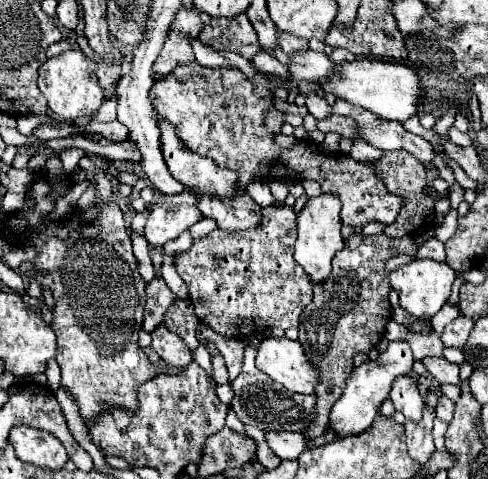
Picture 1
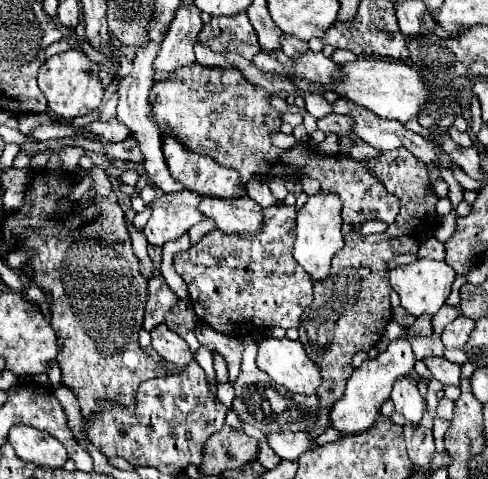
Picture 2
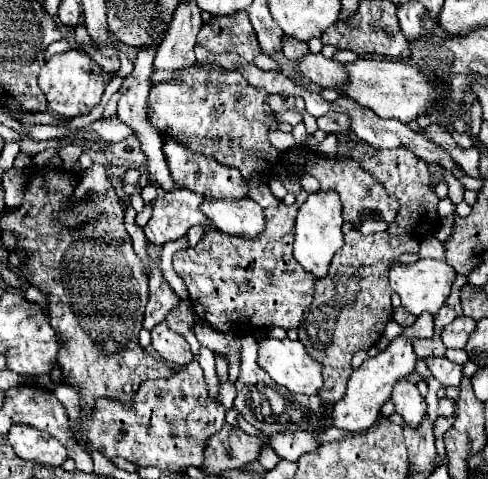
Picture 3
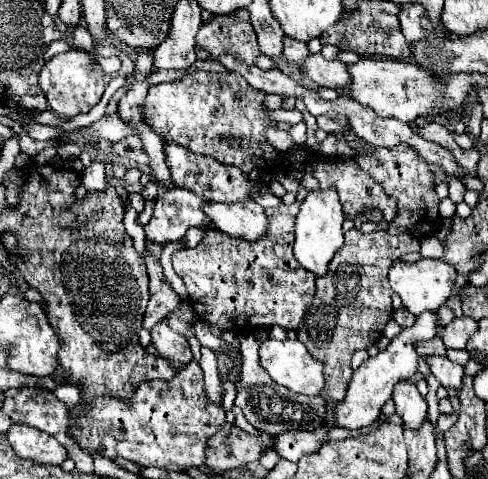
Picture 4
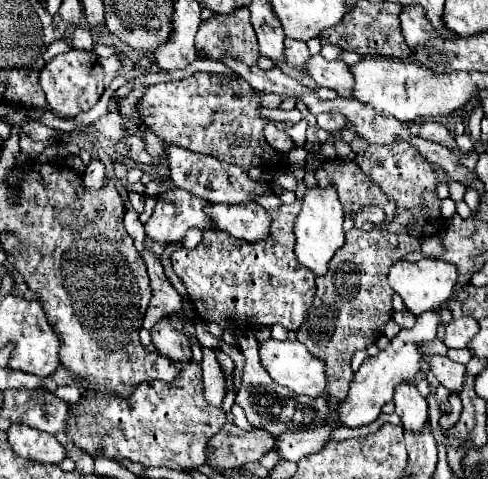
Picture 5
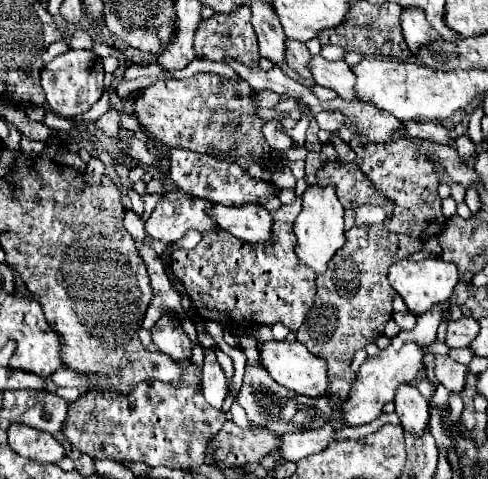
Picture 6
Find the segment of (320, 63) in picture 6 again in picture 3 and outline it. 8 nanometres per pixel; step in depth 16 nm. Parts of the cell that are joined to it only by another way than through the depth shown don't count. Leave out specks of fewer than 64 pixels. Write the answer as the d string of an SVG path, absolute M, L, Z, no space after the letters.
M308 52L294 68L300 76L304 76L324 88L330 88L332 84L338 84L340 80L344 80L344 72L340 72L340 68L344 68L344 64L328 60L320 52L318 54Z

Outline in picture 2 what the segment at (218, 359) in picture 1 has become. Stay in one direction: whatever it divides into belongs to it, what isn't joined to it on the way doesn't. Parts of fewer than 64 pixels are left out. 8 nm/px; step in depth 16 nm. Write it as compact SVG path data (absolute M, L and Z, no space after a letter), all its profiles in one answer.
M212 350L212 354L214 354L214 374L216 374L216 382L218 384L226 384L228 382L228 368L222 366L222 356L216 350Z

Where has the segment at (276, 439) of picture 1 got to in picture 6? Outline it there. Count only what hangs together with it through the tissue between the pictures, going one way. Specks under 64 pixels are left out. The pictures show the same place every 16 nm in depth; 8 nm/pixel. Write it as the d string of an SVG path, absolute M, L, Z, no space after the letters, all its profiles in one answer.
M326 424L316 430L290 432L280 436L280 454L284 460L298 462L300 458L312 456L314 452L322 452L334 440L334 426Z

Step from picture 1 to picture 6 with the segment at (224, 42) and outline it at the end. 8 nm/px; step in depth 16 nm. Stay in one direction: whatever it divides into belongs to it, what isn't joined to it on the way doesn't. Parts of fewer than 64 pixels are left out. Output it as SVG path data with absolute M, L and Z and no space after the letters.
M240 6L230 14L214 14L208 20L202 20L194 38L194 50L198 58L206 58L206 60L216 60L222 62L224 58L234 58L242 64L246 64L248 68L256 68L258 66L258 42L256 42L256 34L254 28L250 24L250 8L248 6Z

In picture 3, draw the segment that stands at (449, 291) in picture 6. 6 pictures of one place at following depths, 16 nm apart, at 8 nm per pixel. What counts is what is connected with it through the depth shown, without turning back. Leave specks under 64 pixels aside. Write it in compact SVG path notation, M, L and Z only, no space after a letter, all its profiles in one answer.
M418 260L414 264L398 264L398 266L390 268L388 278L390 278L392 290L400 296L402 306L410 314L420 316L424 312L436 314L442 308L442 304L450 296L450 288L454 284L456 272L444 260Z

